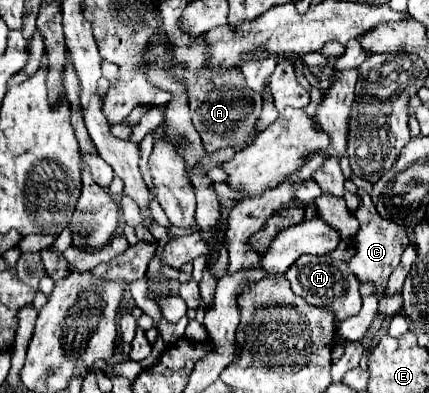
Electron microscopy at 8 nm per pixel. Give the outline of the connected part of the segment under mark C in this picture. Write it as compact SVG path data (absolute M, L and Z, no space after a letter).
M359 189L359 193L361 193L361 205L355 211L355 217L359 219L359 231L353 237L355 255L347 261L347 265L349 265L351 273L355 273L355 277L361 283L371 281L375 285L375 297L381 299L381 297L385 297L389 275L395 271L395 267L399 265L401 253L409 245L409 235L407 235L407 229L405 227L401 227L401 225L393 223L391 219L385 219L385 217L381 217L377 213L371 197L363 189Z

